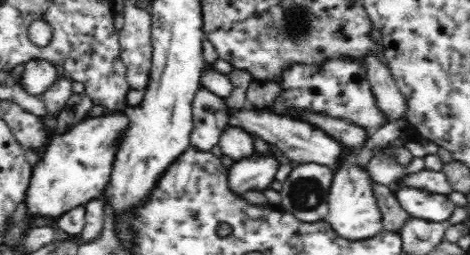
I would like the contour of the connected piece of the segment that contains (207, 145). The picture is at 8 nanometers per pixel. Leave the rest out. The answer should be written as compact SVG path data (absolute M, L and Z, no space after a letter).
M200 89L192 103L193 131L190 143L194 149L211 151L220 142L226 127L226 99Z

